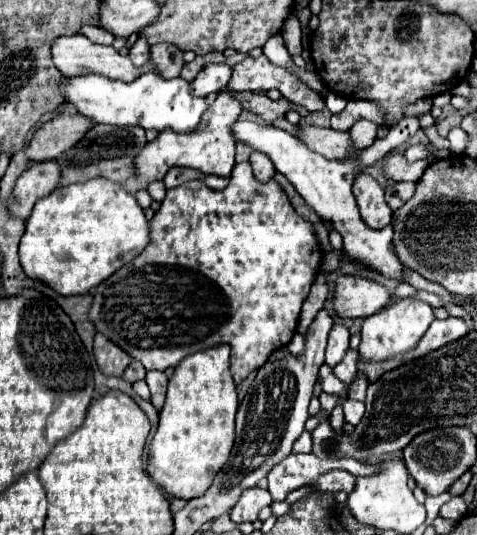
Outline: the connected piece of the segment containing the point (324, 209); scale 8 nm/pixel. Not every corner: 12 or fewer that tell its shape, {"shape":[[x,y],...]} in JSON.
{"shape":[[237,120],[233,134],[343,238],[355,266],[405,282],[393,228],[361,220],[357,160],[327,160],[275,126]]}

